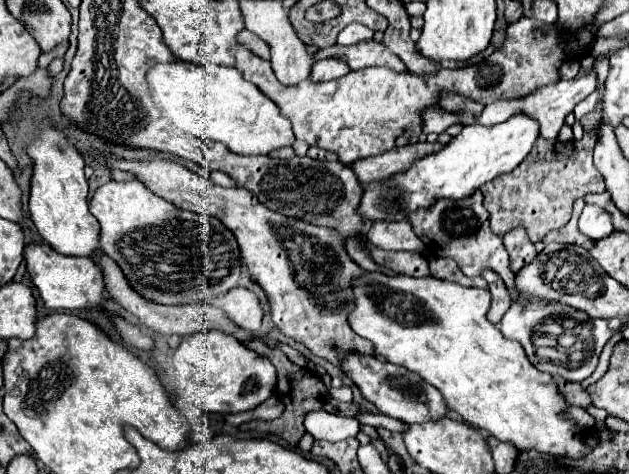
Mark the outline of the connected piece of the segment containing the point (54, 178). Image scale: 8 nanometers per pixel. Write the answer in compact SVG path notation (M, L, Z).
M51 122L41 124L41 134L35 142L29 144L27 154L35 160L33 178L31 178L31 196L29 212L31 220L37 226L37 232L51 244L53 250L65 256L89 256L97 258L101 252L99 246L99 222L89 212L89 186L83 174L83 158L65 138L63 132L51 128Z

